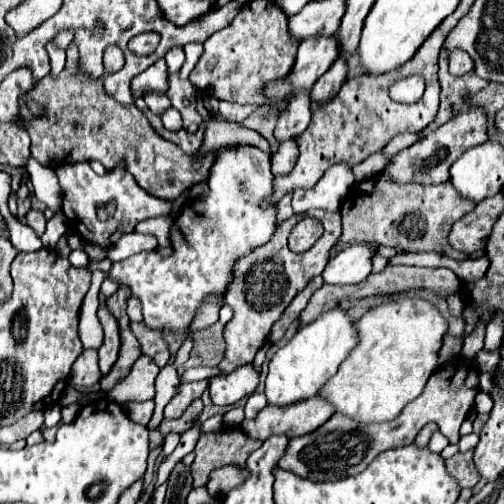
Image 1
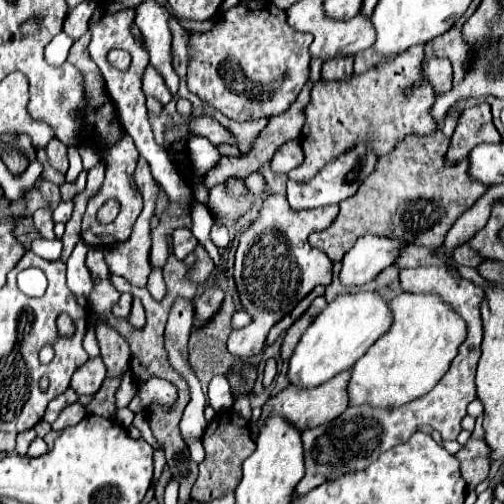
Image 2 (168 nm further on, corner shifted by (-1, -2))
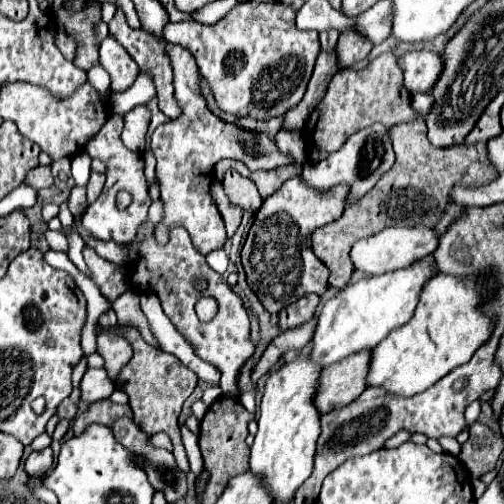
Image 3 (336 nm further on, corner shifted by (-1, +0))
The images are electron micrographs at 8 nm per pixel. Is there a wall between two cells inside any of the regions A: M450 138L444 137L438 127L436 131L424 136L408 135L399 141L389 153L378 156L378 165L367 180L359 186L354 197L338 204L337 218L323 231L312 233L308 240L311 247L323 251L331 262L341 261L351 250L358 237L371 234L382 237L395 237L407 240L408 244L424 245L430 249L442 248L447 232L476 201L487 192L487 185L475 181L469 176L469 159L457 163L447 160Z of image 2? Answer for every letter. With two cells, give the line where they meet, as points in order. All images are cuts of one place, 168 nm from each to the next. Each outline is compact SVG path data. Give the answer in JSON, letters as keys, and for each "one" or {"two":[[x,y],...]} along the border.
{"A":"one"}

